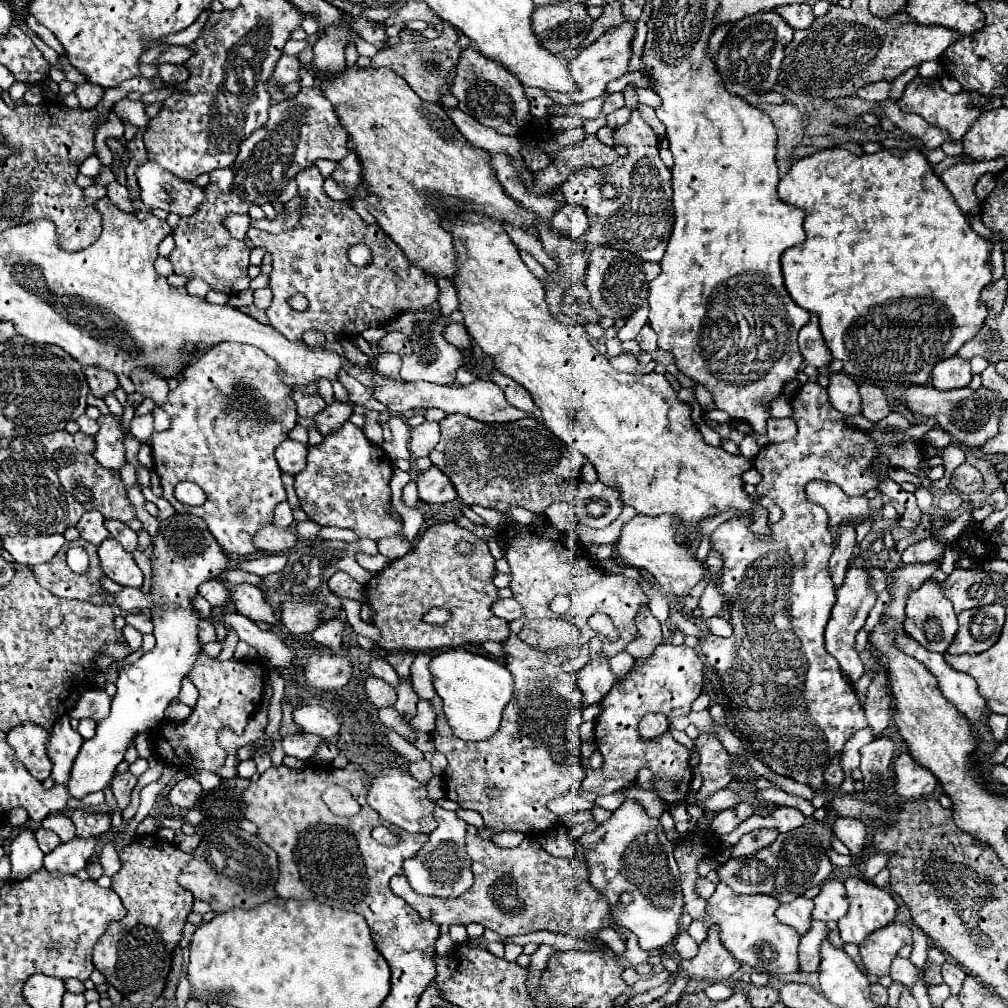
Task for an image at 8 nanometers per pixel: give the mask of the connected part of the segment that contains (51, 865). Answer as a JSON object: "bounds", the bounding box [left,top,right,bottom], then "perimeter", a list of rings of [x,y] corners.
{"bounds":[45,837,101,873],"perimeter":[[[75,837],[67,843],[61,843],[55,851],[45,855],[45,869],[59,873],[75,873],[87,865],[87,859],[95,853],[101,837]]]}

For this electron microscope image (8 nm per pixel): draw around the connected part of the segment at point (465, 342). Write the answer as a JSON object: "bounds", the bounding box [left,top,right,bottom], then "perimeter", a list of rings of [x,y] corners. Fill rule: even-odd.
{"bounds":[445,323,471,351],"perimeter":[[[451,323],[445,329],[445,339],[447,339],[447,343],[455,345],[461,351],[471,351],[471,337],[461,323]]]}

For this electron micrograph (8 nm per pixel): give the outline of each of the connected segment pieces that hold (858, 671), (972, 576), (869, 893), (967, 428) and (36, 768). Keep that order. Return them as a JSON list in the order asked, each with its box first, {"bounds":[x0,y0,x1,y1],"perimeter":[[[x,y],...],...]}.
[{"bounds":[825,557,877,683],"perimeter":[[[857,557],[857,559],[853,561],[851,569],[847,571],[843,585],[837,589],[837,603],[835,603],[833,611],[831,611],[831,619],[829,619],[827,629],[825,629],[825,647],[827,647],[827,651],[839,661],[843,673],[845,673],[845,675],[849,677],[849,681],[853,681],[853,683],[859,681],[861,675],[865,673],[863,661],[861,661],[861,657],[857,655],[857,651],[853,649],[853,645],[855,645],[855,635],[863,629],[865,619],[867,619],[869,611],[873,609],[873,605],[875,605],[875,601],[877,601],[877,595],[875,595],[875,591],[873,591],[871,585],[869,585],[869,573],[867,573],[867,569],[863,569],[863,563],[865,563],[865,561],[867,561],[865,557]]]},{"bounds":[941,569,997,613],"perimeter":[[[955,569],[941,583],[941,591],[953,603],[955,613],[991,605],[997,597],[997,585],[983,569]]]},{"bounds":[837,877,897,943],"perimeter":[[[853,877],[845,881],[849,911],[837,923],[841,931],[841,939],[845,943],[861,943],[873,931],[887,927],[895,913],[897,903],[887,889],[875,887],[873,883]]]},{"bounds":[901,385,1001,447],"perimeter":[[[911,385],[901,397],[901,401],[911,413],[919,413],[923,417],[935,417],[937,425],[963,445],[981,447],[985,439],[991,439],[993,435],[997,435],[997,427],[999,427],[997,411],[1001,411],[1001,399],[997,397],[995,391],[989,391],[985,387],[977,391],[973,391],[971,387],[937,391],[931,385]]]},{"bounds":[7,723,51,783],"perimeter":[[[25,723],[7,733],[7,743],[13,747],[17,761],[21,761],[25,769],[41,783],[51,777],[51,763],[45,751],[47,737],[49,731],[33,723]]]}]

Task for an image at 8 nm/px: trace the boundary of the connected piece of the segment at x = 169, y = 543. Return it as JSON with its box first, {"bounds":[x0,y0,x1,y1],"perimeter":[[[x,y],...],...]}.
{"bounds":[67,513,227,799],"perimeter":[[[175,513],[173,517],[159,521],[159,533],[153,537],[151,559],[151,595],[155,607],[149,611],[157,643],[153,651],[145,653],[139,661],[125,665],[119,671],[111,715],[97,723],[97,733],[91,739],[83,741],[83,747],[73,763],[67,783],[71,797],[83,799],[89,793],[105,789],[113,779],[117,765],[125,757],[131,735],[149,731],[163,721],[165,709],[179,695],[182,680],[201,653],[197,630],[199,614],[193,607],[197,587],[209,579],[219,577],[227,569],[227,561],[227,553],[205,527],[205,521],[201,517]]]}

